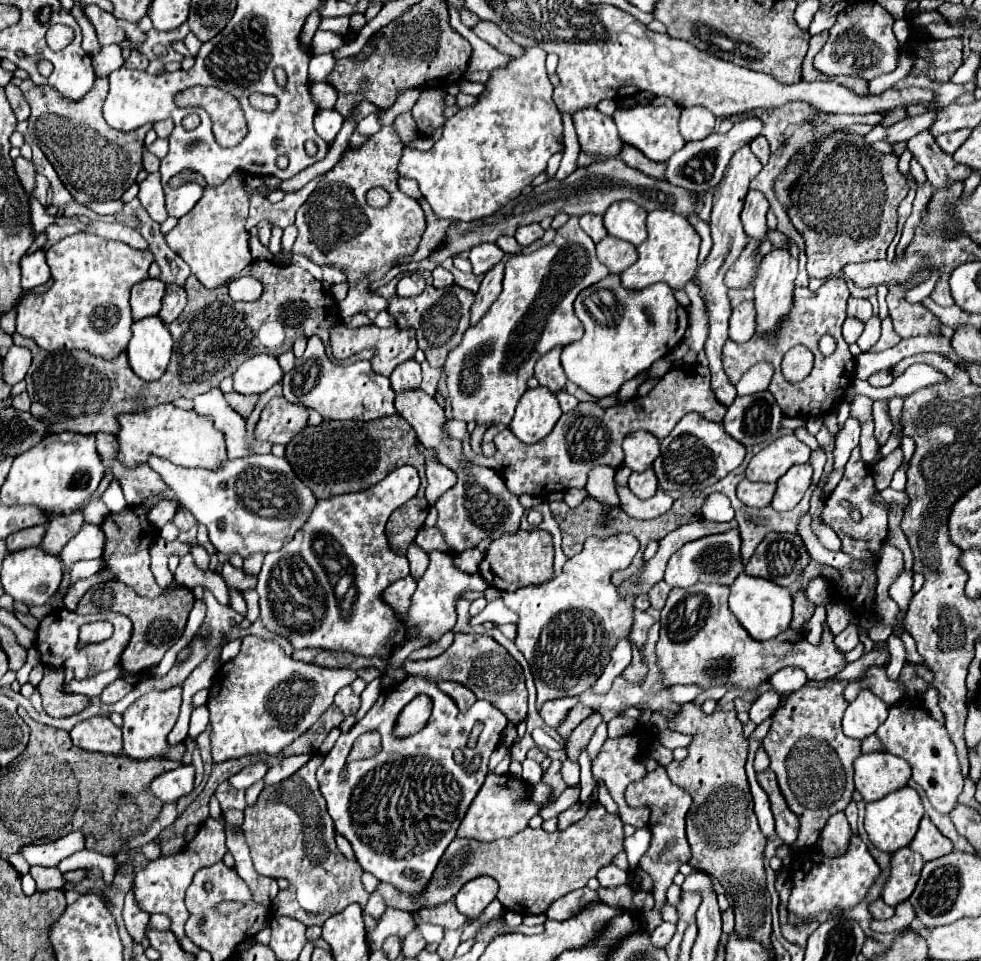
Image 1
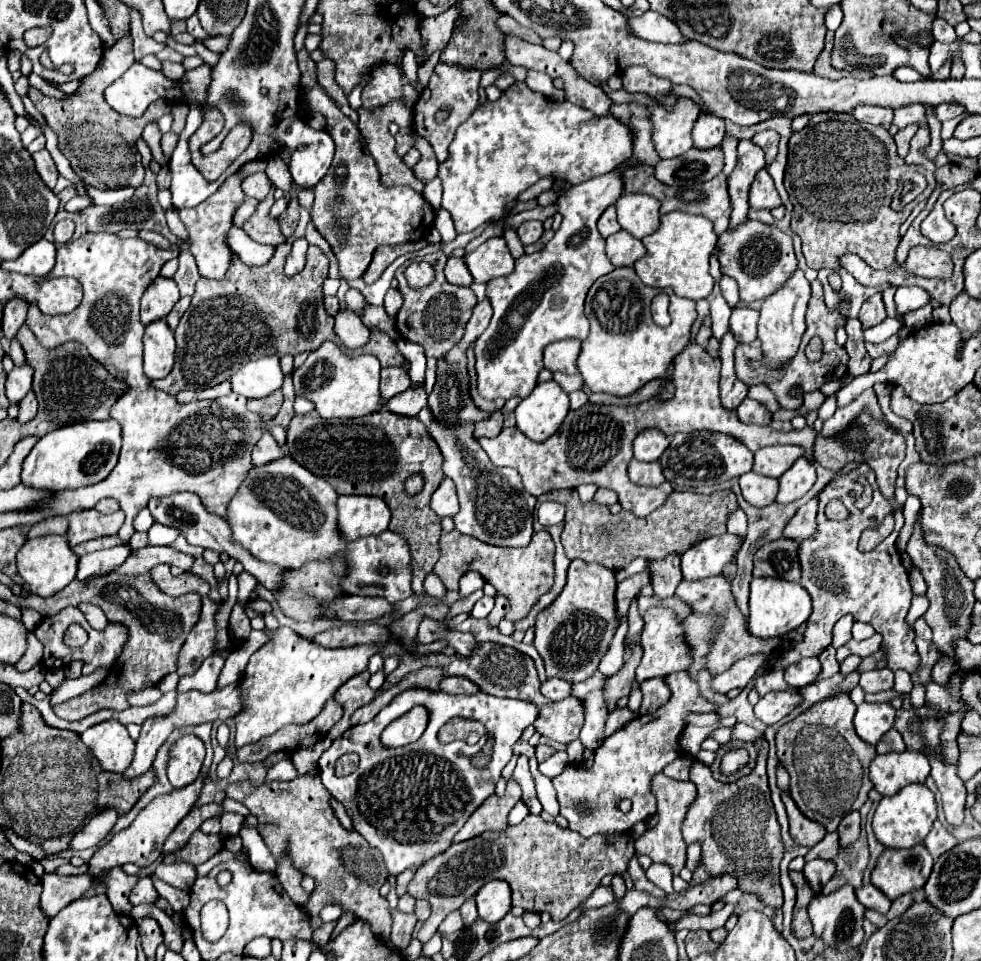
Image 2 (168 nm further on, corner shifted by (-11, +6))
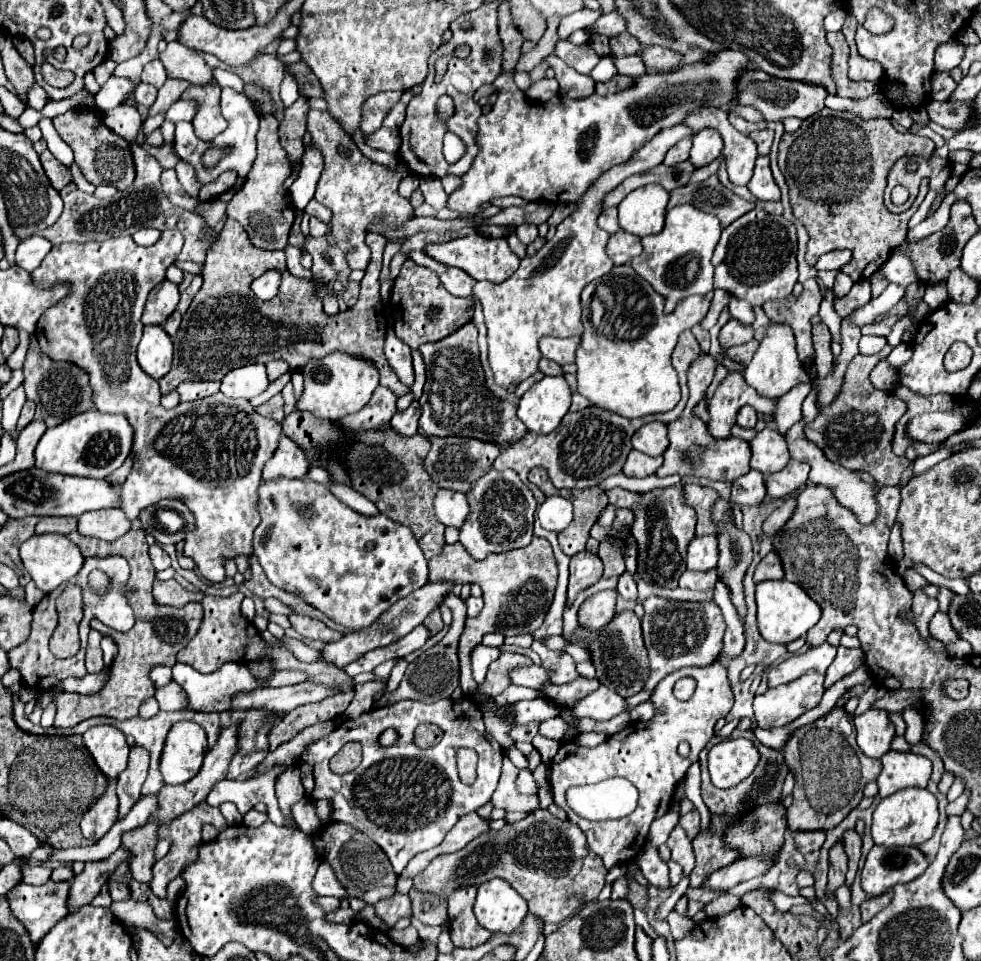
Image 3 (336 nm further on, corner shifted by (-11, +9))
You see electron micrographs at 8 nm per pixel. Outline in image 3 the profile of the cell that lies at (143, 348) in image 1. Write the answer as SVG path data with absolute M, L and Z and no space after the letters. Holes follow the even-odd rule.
M146 326L144 336L138 344L138 364L154 380L160 380L170 372L172 364L172 340L162 326Z

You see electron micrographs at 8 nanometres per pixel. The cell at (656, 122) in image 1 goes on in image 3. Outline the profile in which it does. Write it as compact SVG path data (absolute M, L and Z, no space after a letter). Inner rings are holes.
M684 138L682 142L678 142L674 148L668 150L668 154L666 154L666 158L664 158L664 164L666 164L666 166L674 166L674 164L680 164L680 162L688 160L690 146L692 146L690 138Z

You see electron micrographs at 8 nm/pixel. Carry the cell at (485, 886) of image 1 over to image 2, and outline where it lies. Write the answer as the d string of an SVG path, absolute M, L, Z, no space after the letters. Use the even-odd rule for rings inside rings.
M500 879L484 883L478 889L478 893L474 895L474 899L476 899L476 907L478 907L478 917L488 923L496 923L512 907L508 883L500 881Z

